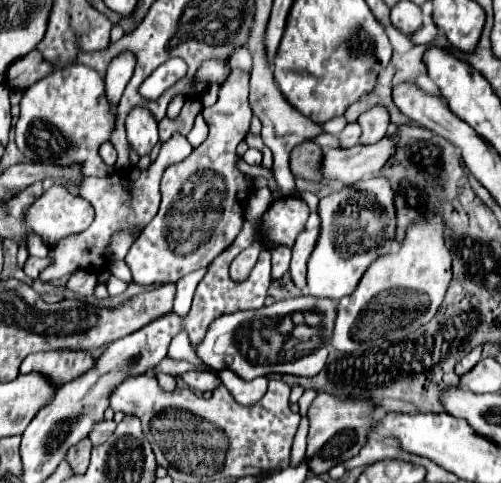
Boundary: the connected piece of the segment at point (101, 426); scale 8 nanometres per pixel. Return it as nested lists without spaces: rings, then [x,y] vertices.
[[[102,421],[102,423],[98,423],[98,425],[92,429],[92,433],[90,433],[92,445],[104,443],[104,441],[114,433],[114,429],[116,429],[116,423],[114,423],[114,421]]]

